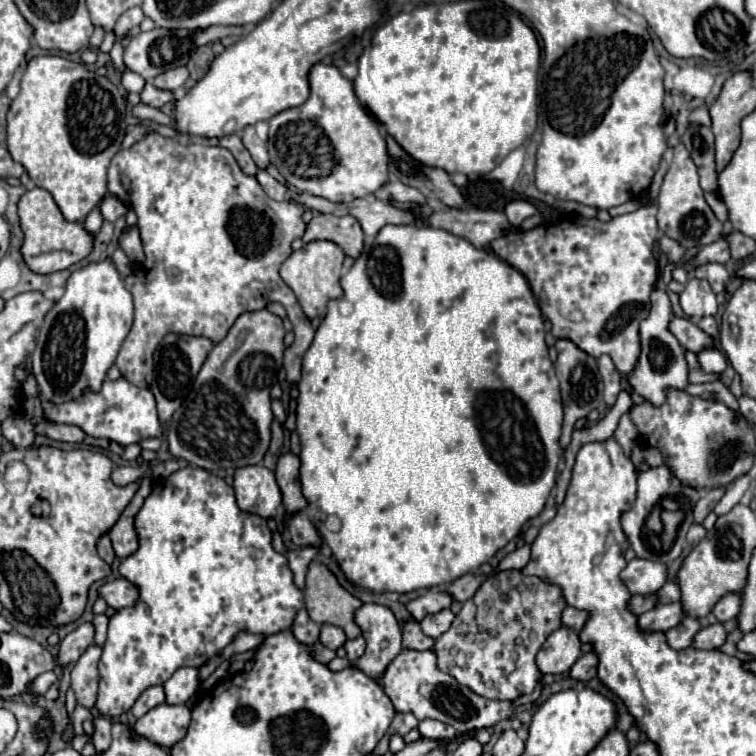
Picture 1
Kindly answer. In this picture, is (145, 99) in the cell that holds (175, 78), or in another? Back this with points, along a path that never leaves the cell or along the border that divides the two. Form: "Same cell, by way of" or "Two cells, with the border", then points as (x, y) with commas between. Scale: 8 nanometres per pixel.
Two cells, with the border (152, 80), (152, 83), (156, 87), (158, 87), (158, 89), (173, 91), (177, 93)

